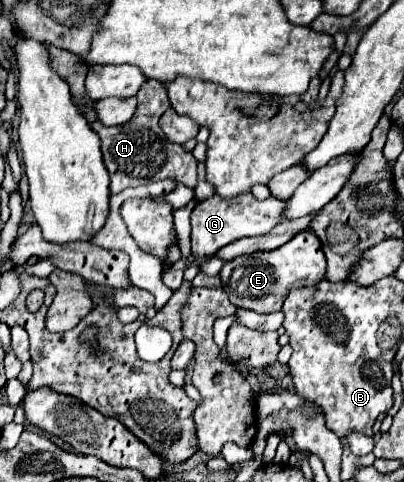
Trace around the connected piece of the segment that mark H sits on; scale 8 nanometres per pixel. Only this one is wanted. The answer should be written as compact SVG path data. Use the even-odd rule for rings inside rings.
M147 80L137 92L137 110L133 118L121 126L103 126L101 122L93 122L91 128L101 136L101 150L105 166L111 174L111 194L119 194L123 188L149 184L151 180L175 178L181 184L195 188L197 184L197 160L183 146L167 140L163 130L159 128L159 118L163 112L171 108L167 98L167 88L161 82Z

